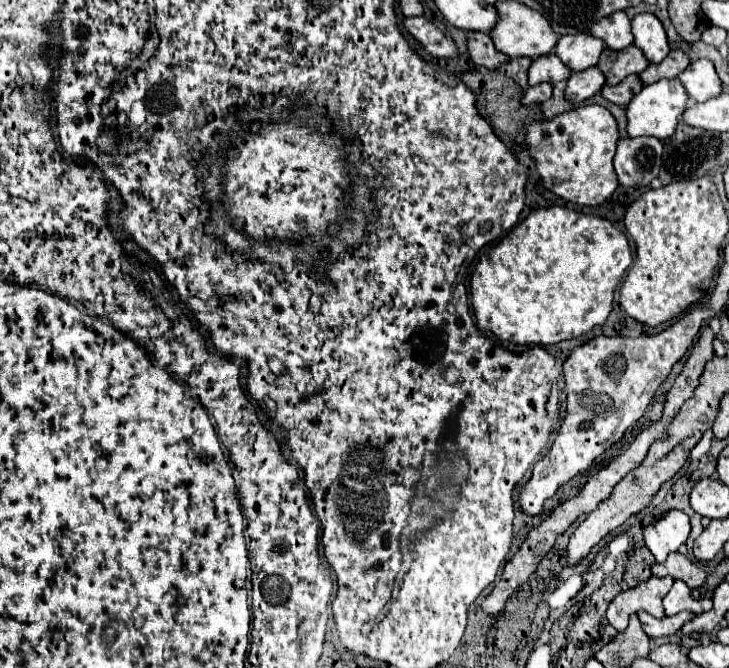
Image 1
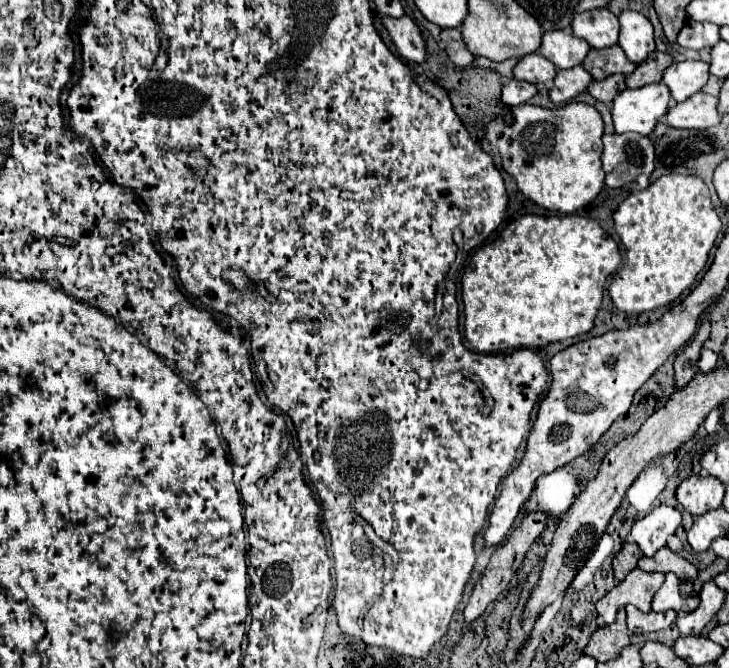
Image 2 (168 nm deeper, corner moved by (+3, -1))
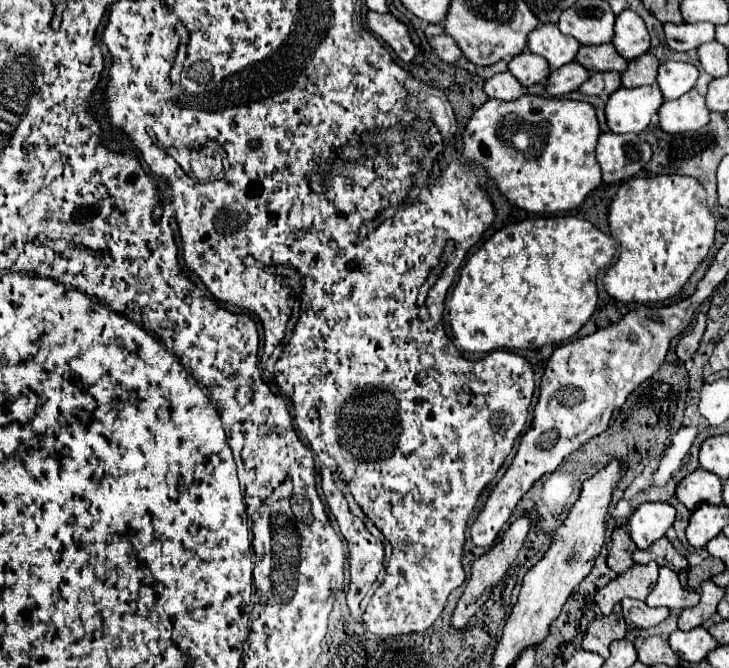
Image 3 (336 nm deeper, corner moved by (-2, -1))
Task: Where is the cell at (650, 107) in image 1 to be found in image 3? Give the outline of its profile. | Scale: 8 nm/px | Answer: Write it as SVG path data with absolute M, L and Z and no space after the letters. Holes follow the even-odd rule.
M657 85L635 89L621 87L605 105L607 125L613 133L641 133L649 127L661 105L663 97Z

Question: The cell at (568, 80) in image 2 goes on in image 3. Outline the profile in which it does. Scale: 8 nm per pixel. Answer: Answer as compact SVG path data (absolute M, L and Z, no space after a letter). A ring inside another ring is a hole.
M573 61L569 65L553 69L551 75L547 77L545 89L551 97L563 97L571 91L577 91L579 85L585 83L587 79L589 79L589 71L583 65L579 65L577 61Z

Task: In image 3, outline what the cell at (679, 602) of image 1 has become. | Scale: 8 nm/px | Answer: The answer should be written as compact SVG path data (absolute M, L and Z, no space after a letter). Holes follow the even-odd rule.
M661 567L659 569L659 581L653 587L653 591L649 593L649 597L645 599L645 603L649 607L665 605L671 611L685 609L687 607L687 591L681 587L677 573L671 571L669 567Z

